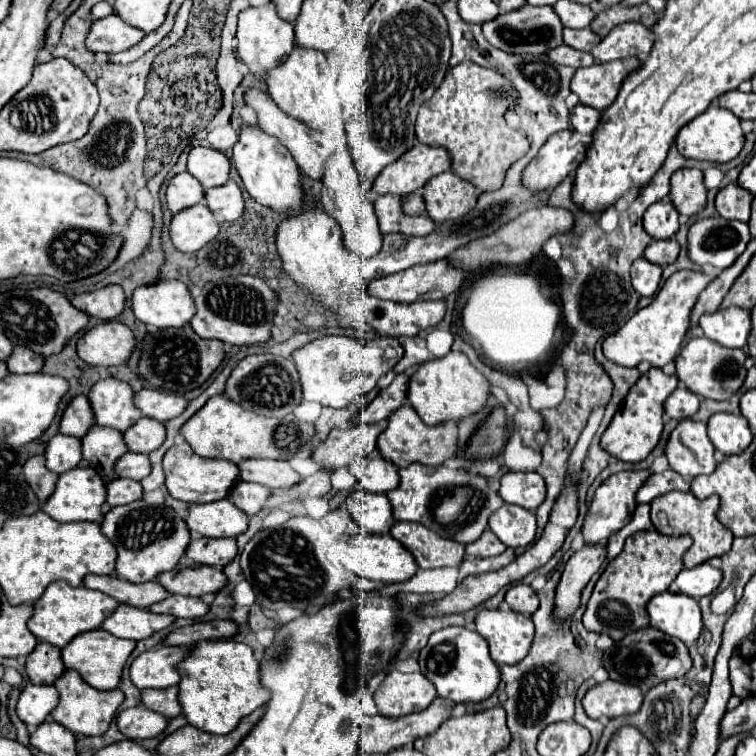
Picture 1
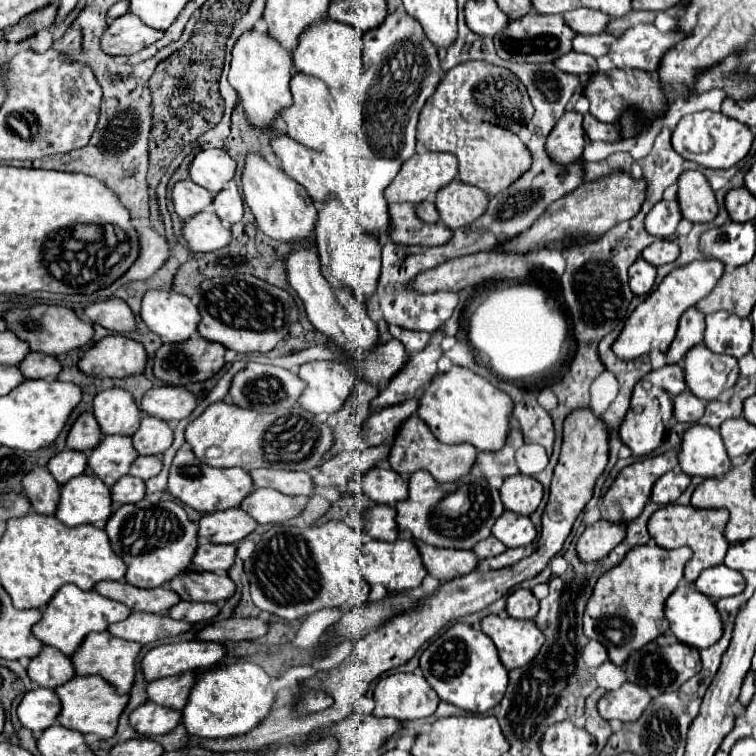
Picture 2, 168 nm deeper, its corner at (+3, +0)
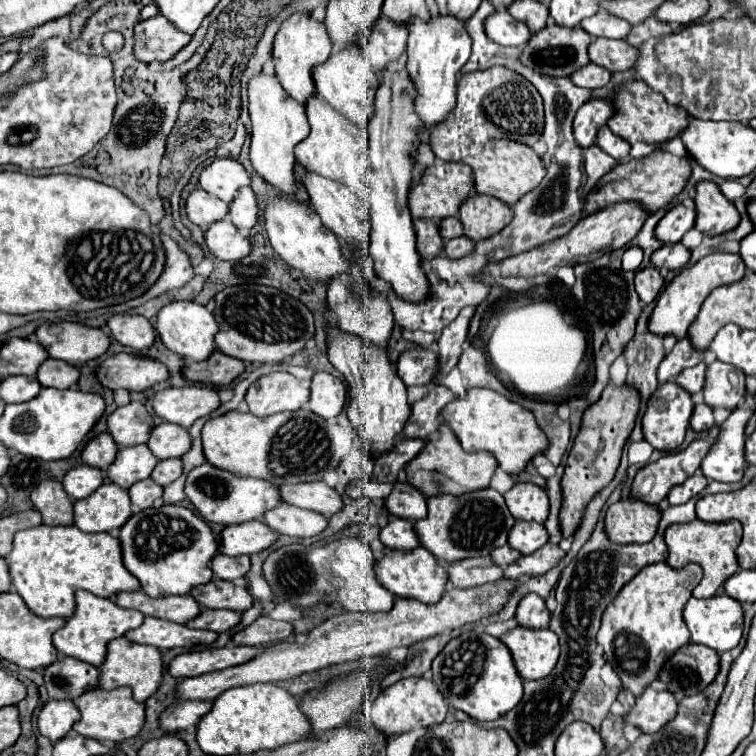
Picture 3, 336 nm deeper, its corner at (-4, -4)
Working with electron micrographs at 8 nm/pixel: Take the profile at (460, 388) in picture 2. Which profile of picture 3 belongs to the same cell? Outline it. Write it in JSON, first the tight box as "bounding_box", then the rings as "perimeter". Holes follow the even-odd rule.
{"bounding_box":[442,389,548,475],"perimeter":[[[468,389],[466,399],[456,399],[442,411],[444,421],[454,429],[464,451],[490,451],[506,473],[520,475],[526,465],[548,449],[548,439],[538,427],[532,411],[490,389]]]}

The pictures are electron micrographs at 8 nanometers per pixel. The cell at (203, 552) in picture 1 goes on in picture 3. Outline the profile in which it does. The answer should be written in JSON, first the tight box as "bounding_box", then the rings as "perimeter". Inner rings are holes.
{"bounding_box":[212,553,250,581],"perimeter":[[[218,553],[212,559],[212,571],[216,577],[226,579],[226,581],[234,581],[238,577],[246,577],[250,571],[250,557],[248,555],[240,555],[240,557],[226,557],[222,553]]]}

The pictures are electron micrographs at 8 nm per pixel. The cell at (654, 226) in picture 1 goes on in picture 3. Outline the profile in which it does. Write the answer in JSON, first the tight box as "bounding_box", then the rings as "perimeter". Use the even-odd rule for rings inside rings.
{"bounding_box":[656,205,696,243],"perimeter":[[[684,205],[672,207],[656,225],[656,237],[662,243],[678,243],[686,231],[694,227],[696,221],[696,211],[688,209]]]}

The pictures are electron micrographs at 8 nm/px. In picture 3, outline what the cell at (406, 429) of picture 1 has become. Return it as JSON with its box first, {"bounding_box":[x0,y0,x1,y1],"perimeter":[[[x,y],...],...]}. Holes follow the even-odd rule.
{"bounding_box":[406,425,498,497],"perimeter":[[[442,425],[440,437],[436,441],[428,441],[426,447],[418,457],[414,457],[406,465],[406,481],[414,485],[420,493],[426,497],[432,495],[462,495],[472,493],[474,489],[486,489],[490,485],[490,477],[494,475],[498,467],[498,461],[488,451],[478,453],[466,453],[462,445],[458,445],[458,439],[454,437],[454,431],[448,425]]]}

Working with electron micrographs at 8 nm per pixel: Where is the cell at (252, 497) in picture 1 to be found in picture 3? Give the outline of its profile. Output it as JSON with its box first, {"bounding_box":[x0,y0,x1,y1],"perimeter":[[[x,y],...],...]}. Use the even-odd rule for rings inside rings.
{"bounding_box":[264,503,328,539],"perimeter":[[[280,503],[276,509],[268,511],[264,515],[264,523],[276,533],[300,539],[316,537],[328,527],[326,517],[322,517],[320,513],[306,511],[288,503]]]}

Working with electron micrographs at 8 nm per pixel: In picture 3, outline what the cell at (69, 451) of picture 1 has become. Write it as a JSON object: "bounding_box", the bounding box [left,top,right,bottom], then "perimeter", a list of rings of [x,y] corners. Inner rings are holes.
{"bounding_box":[62,465,102,501],"perimeter":[[[80,465],[80,467],[72,469],[72,471],[68,471],[62,483],[64,483],[66,493],[74,501],[86,499],[88,495],[92,495],[102,485],[102,471],[98,471],[96,467]]]}

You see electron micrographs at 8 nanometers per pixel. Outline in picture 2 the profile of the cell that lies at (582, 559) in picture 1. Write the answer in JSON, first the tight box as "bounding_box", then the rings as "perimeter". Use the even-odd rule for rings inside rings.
{"bounding_box":[577,519,625,563],"perimeter":[[[599,519],[591,527],[587,527],[579,541],[577,541],[577,553],[583,563],[599,561],[603,559],[621,539],[625,537],[625,525],[615,525],[609,521]]]}

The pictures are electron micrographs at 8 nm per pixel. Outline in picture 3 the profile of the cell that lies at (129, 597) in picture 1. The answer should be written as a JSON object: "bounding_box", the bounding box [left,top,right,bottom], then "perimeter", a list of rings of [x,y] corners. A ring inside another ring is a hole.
{"bounding_box":[116,591,200,623],"perimeter":[[[126,591],[116,595],[116,603],[124,609],[136,609],[144,615],[168,619],[174,623],[188,623],[200,613],[200,605],[192,595],[170,595],[152,599],[140,591]]]}

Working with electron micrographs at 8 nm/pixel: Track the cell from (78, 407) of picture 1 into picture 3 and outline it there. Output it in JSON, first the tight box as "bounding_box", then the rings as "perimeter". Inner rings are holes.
{"bounding_box":[82,433,118,469],"perimeter":[[[102,433],[84,447],[82,461],[96,469],[108,469],[110,461],[114,461],[116,453],[118,453],[118,445],[114,443],[114,439],[108,433]]]}

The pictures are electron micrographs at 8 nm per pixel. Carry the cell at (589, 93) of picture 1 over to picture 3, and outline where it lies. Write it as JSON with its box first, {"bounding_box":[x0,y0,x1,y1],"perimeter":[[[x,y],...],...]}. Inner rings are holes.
{"bounding_box":[608,79,688,145],"perimeter":[[[634,79],[632,83],[628,83],[624,87],[624,91],[620,91],[614,97],[614,105],[616,105],[616,113],[608,121],[608,127],[612,129],[614,135],[622,137],[630,145],[636,143],[636,141],[662,145],[662,143],[674,139],[676,135],[680,135],[682,129],[686,129],[686,125],[688,125],[688,113],[684,109],[668,105],[668,101],[660,93],[650,89],[640,79]]]}

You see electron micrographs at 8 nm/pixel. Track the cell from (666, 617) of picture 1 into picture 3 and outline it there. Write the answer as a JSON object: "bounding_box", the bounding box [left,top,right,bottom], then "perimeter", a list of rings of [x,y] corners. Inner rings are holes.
{"bounding_box":[684,593,744,653],"perimeter":[[[720,593],[720,595],[712,597],[712,599],[692,597],[684,607],[684,621],[686,621],[688,629],[690,629],[690,635],[692,635],[694,643],[706,645],[706,647],[714,649],[716,653],[724,653],[724,651],[734,649],[742,639],[744,609],[736,599],[728,597],[726,593]]]}

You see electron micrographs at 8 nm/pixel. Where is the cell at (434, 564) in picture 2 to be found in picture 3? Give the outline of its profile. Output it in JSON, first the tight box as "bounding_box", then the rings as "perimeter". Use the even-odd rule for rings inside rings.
{"bounding_box":[448,557,504,587],"perimeter":[[[474,557],[452,563],[448,567],[448,575],[454,587],[478,587],[504,577],[502,567],[498,567],[490,557]]]}

